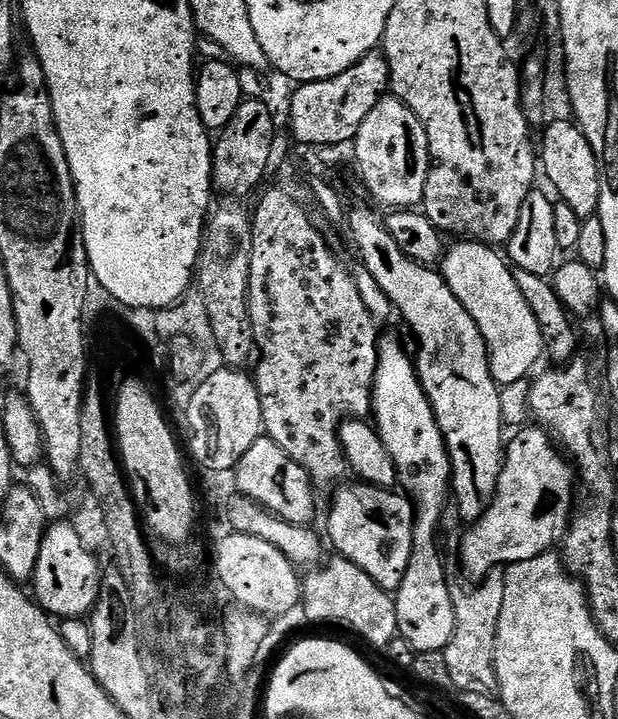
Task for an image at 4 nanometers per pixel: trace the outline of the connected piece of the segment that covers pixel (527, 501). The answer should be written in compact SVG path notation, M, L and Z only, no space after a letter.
M539 426L524 428L516 437L507 441L504 464L492 504L480 515L480 519L460 540L460 560L464 568L475 578L483 578L501 566L526 562L538 558L543 552L551 552L563 541L568 525L574 515L574 468L562 455L561 449L550 439L549 433Z

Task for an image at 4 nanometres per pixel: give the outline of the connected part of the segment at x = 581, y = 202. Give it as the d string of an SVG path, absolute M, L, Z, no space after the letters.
M571 119L556 120L544 132L542 144L542 172L548 175L552 188L557 192L559 203L570 206L581 222L589 220L600 211L600 161L584 132Z

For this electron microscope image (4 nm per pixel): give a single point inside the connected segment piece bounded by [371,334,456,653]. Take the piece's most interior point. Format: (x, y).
(406, 423)

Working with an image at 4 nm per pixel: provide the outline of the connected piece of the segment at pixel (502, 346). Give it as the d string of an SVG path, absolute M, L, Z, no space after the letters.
M476 241L456 242L445 251L440 273L454 296L474 318L487 344L492 380L506 388L529 374L540 356L543 357L544 343L537 318L513 278L513 269L497 252L491 245Z

